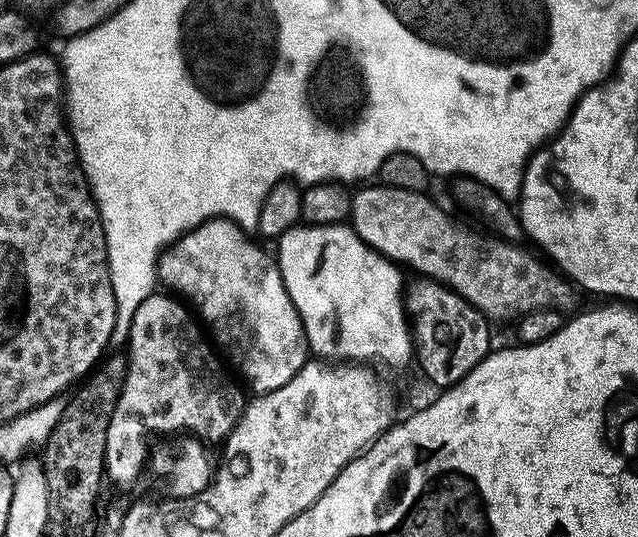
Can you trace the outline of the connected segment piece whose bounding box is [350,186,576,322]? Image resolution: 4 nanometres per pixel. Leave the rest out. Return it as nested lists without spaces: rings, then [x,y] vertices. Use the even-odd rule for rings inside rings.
[[[375,187],[364,188],[353,195],[350,227],[389,260],[401,265],[413,264],[421,277],[448,285],[492,322],[512,322],[527,312],[543,308],[552,308],[561,314],[573,311],[571,308],[576,304],[573,285],[551,263],[540,261],[535,251],[527,252],[519,248],[519,243],[495,235],[479,236],[455,224],[431,200],[431,195]]]

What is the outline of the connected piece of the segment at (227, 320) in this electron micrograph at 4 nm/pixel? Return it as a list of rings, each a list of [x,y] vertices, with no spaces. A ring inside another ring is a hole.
[[[205,220],[176,236],[174,242],[159,253],[156,270],[159,283],[168,287],[165,289],[179,294],[185,301],[192,300],[191,307],[204,315],[205,325],[208,323],[212,327],[211,339],[224,347],[223,355],[228,355],[233,366],[248,379],[253,393],[263,394],[290,382],[290,378],[294,378],[294,374],[298,374],[300,367],[309,359],[310,349],[308,339],[304,337],[304,322],[286,290],[279,263],[273,257],[271,260],[248,236],[251,235],[235,220]]]

